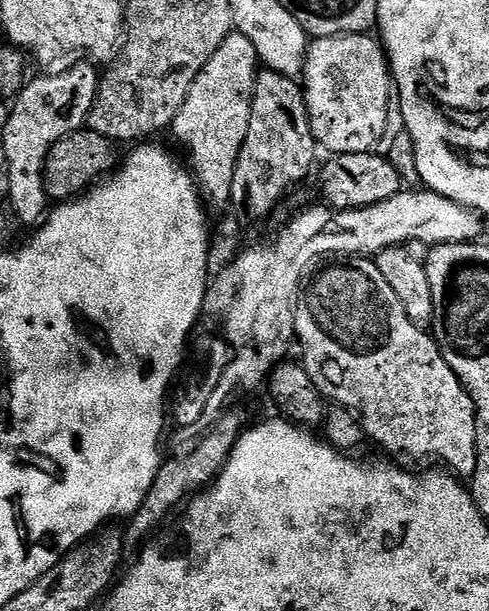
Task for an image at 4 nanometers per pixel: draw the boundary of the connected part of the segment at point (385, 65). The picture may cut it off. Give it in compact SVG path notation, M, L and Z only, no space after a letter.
M370 34L314 38L304 71L304 93L310 123L319 147L331 155L368 154L386 134L390 122L392 71L386 51Z

